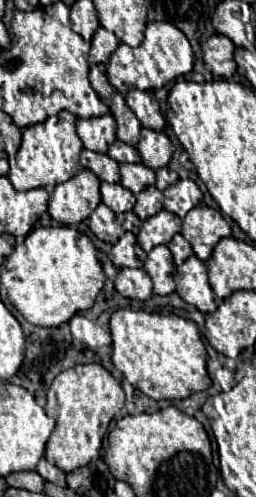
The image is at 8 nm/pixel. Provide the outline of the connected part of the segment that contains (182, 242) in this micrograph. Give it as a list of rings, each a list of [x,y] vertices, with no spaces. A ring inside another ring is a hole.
[[[178,233],[178,235],[168,243],[168,249],[172,251],[172,257],[174,257],[174,263],[176,263],[176,265],[184,263],[188,257],[192,257],[192,255],[194,255],[194,251],[192,251],[190,243],[188,243],[180,233]]]

